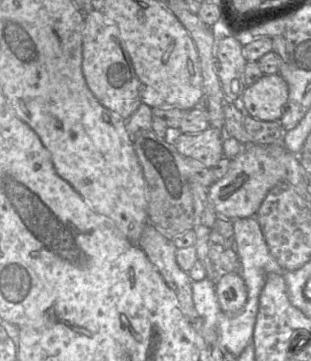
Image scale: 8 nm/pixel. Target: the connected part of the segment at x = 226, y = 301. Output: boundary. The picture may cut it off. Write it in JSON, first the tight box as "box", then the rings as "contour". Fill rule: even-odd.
{"box":[215,272,248,313],"contour":[[[239,272],[220,275],[215,283],[220,307],[228,313],[241,312],[247,302],[248,291]]]}

